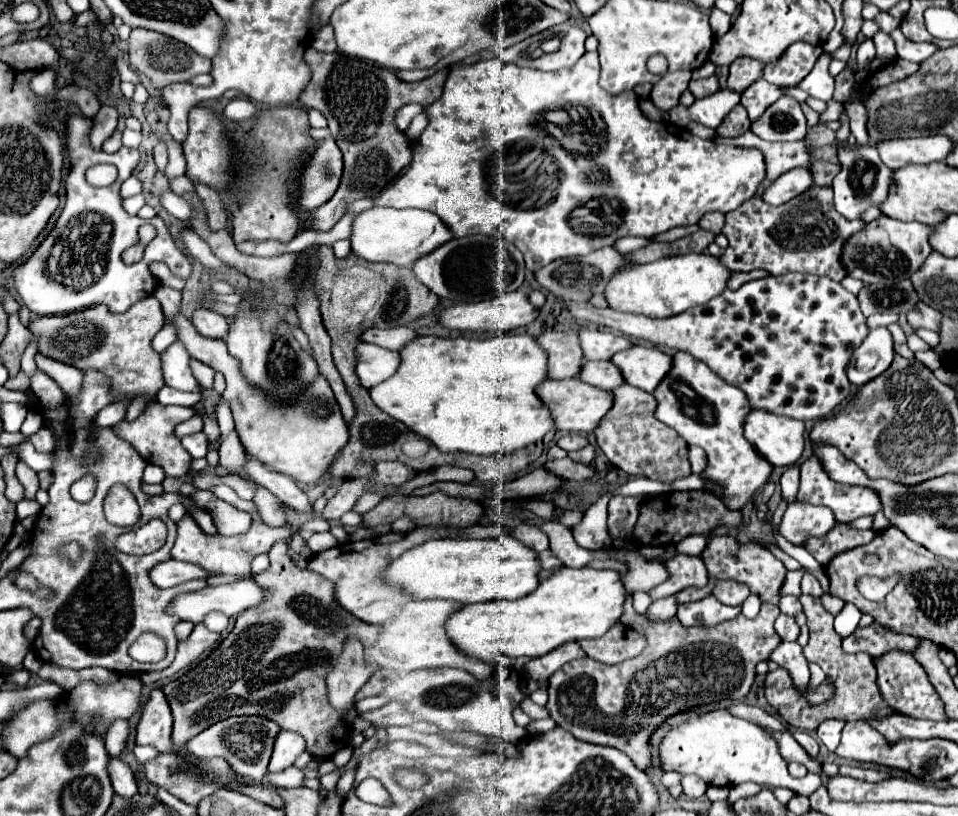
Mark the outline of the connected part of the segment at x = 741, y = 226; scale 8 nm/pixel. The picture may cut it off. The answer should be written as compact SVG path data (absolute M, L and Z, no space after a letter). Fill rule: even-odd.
M818 185L810 187L810 191L780 207L770 207L766 201L762 201L762 197L754 195L754 199L748 199L742 207L738 207L738 211L730 211L724 217L726 223L722 233L726 235L730 245L720 259L732 271L764 269L770 275L798 271L826 275L834 281L842 281L846 277L846 269L840 263L844 241L862 231L866 225L862 219L848 221L846 217L838 215L832 201L832 187ZM754 259L760 261L760 267L754 263Z

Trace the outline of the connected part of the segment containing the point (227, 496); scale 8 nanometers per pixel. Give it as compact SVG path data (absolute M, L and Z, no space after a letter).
M219 485L211 489L211 492L213 492L219 499L226 501L239 510L246 510L249 513L257 512L257 507L252 500L246 501L240 499L237 497L235 491L229 486Z

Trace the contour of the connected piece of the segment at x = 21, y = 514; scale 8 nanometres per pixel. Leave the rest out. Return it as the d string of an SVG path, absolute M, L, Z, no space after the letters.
M22 499L18 505L16 505L16 515L18 515L18 521L22 521L24 517L30 517L30 515L38 515L40 513L40 505L36 501L28 501L28 499Z

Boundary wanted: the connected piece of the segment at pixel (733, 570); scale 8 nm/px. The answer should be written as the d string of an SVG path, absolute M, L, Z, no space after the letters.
M714 535L710 539L710 543L706 545L704 553L700 555L704 561L706 561L706 569L708 569L708 577L710 577L710 583L708 587L704 589L696 589L696 587L688 587L686 591L680 591L676 595L678 603L688 603L688 601L698 601L698 599L704 599L706 595L712 593L712 587L718 579L736 579L740 583L746 583L752 593L758 593L758 597L762 599L762 603L772 603L772 605L778 605L780 601L780 587L786 579L786 567L782 565L782 561L778 561L768 549L760 547L760 545L740 545L734 537L730 535Z

